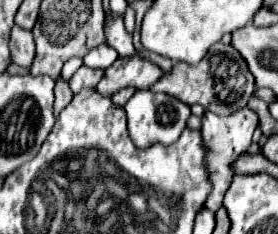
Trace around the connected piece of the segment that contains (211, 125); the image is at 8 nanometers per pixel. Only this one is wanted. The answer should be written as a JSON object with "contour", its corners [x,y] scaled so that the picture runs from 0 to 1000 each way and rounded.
{"contour":[[[871,462],[827,496],[770,496],[763,479],[741,479],[727,504],[727,590],[741,598],[741,632],[755,632],[755,769],[763,769],[763,821],[741,855],[741,889],[777,906],[799,889],[799,846],[813,812],[827,803],[827,778],[842,761],[842,692],[863,658],[878,658],[906,607],[906,564],[928,538],[928,496],[899,462]]]}

